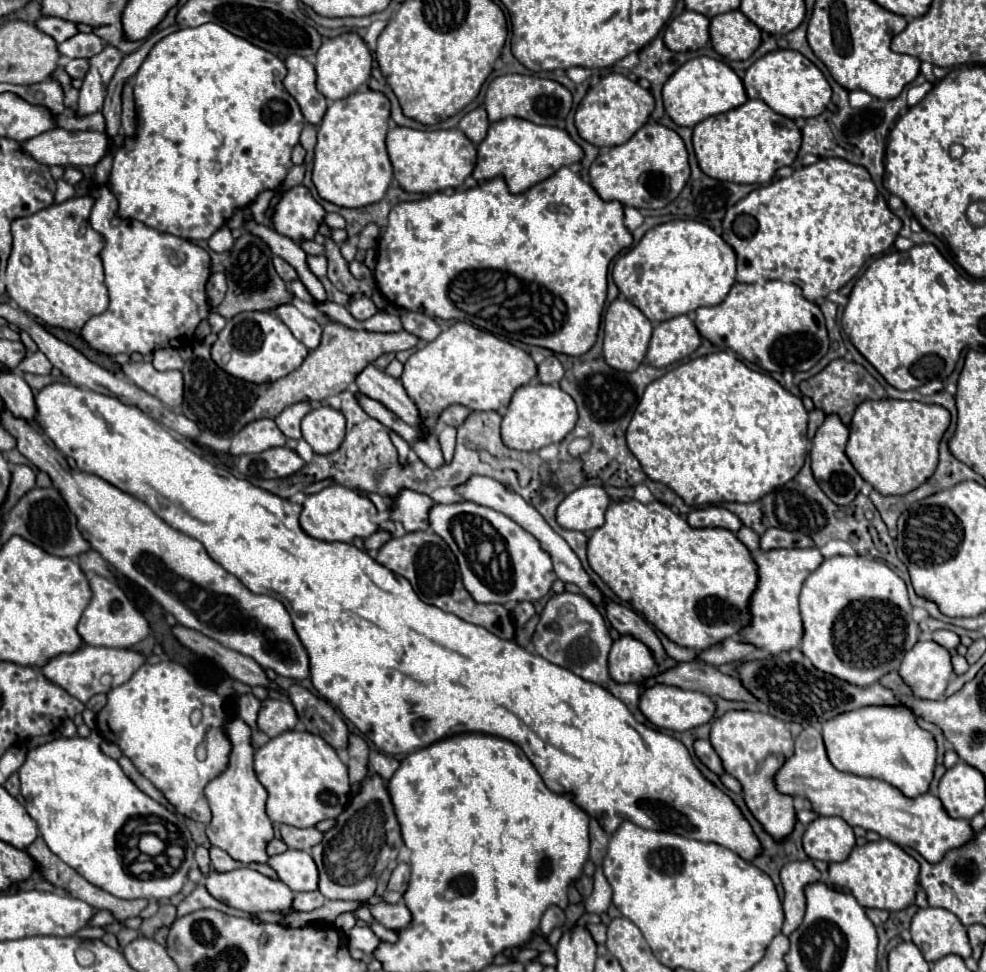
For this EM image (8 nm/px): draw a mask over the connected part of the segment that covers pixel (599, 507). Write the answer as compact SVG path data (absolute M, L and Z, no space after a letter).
M601 485L579 487L557 507L557 521L565 529L595 531L603 525L609 503L611 499Z

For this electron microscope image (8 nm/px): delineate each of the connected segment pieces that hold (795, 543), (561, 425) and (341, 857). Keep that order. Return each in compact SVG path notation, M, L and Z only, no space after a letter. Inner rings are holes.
M767 529L761 535L759 549L769 551L769 549L779 549L779 547L813 547L813 541L795 531L783 531L783 529Z
M529 383L515 391L507 413L503 415L503 423L501 423L503 443L519 451L539 451L545 445L563 441L565 435L575 427L577 419L579 419L577 405L573 397L567 395L561 387Z
M379 775L367 777L361 793L353 797L347 811L337 817L337 827L327 831L323 843L311 849L311 855L319 867L319 891L327 899L367 901L375 895L381 871L397 859L401 845L403 839L399 823L389 801L389 793L383 787L383 779Z

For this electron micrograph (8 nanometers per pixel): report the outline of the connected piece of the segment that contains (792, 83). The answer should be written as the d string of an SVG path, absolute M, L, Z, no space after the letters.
M777 49L757 59L745 71L743 85L745 85L749 99L761 99L773 111L789 119L817 117L825 111L831 99L831 87L825 75L807 57L803 57L799 51L793 51L793 49Z

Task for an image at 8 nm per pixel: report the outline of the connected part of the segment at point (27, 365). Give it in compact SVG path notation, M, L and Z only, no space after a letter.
M41 351L27 355L27 359L23 359L23 363L19 363L19 371L23 371L23 373L49 375L51 369L53 369L53 365L49 363L49 359Z

